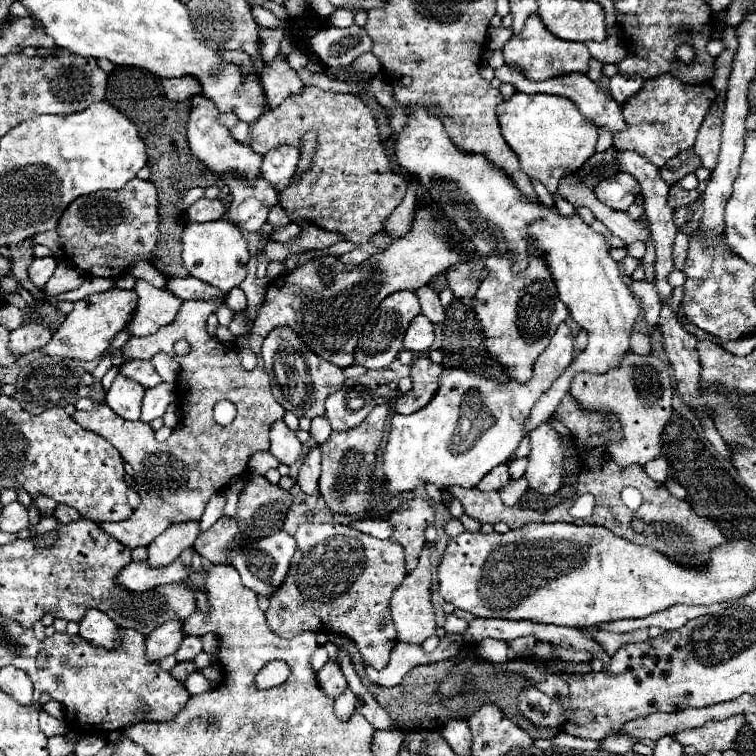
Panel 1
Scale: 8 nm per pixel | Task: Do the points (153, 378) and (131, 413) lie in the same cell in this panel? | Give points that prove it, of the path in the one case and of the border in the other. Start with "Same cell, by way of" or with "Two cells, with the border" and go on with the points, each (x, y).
Two cells, with the border (120, 374), (123, 374), (125, 377), (128, 377), (129, 379), (138, 381), (141, 385), (143, 385), (143, 387), (146, 388)

